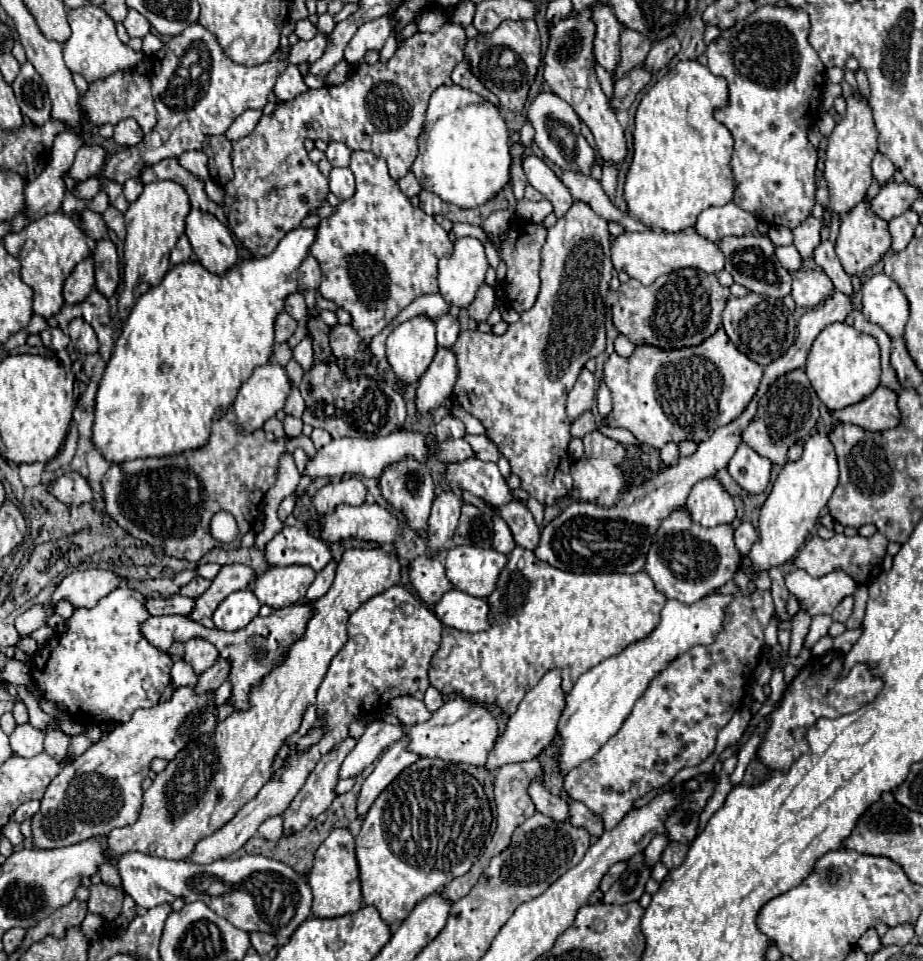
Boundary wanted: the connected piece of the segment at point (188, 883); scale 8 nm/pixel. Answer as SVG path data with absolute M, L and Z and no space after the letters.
M139 851L123 853L119 857L105 853L105 859L117 869L123 889L135 899L139 907L151 909L161 903L173 903L181 897L185 903L203 901L219 917L225 917L235 927L253 933L265 931L285 941L293 931L311 915L311 887L307 875L299 875L289 865L263 857L245 855L241 859L219 859L209 865L197 865L191 861L171 861L151 857Z

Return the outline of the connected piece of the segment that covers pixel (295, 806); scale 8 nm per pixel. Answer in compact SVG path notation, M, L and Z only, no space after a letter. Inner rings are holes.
M347 737L347 739L343 739L341 743L337 743L327 755L323 755L323 757L319 759L319 763L317 763L315 769L309 773L309 777L307 777L305 785L301 787L301 791L299 791L299 793L295 795L295 799L291 801L289 809L283 813L283 817L285 817L285 833L303 829L303 827L309 823L309 819L321 815L321 813L333 803L333 799L337 797L335 785L337 785L337 781L339 781L341 761L351 753L351 749L353 749L355 745L357 745L357 739L355 739L355 737Z

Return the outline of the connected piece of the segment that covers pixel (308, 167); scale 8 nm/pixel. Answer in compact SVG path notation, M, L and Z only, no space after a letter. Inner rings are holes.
M445 23L437 33L417 33L413 37L405 39L387 63L375 63L375 65L361 63L359 67L355 67L355 71L351 73L351 77L345 83L305 91L305 93L297 95L293 101L281 103L275 113L263 115L259 119L253 133L249 133L247 137L243 137L239 141L233 141L231 143L233 145L233 153L231 153L233 179L223 185L223 191L225 191L223 211L225 211L225 217L231 225L231 231L237 237L237 241L253 257L269 255L277 247L277 241L287 231L297 229L301 225L301 221L305 219L305 215L309 215L311 209L315 211L317 207L321 207L327 201L329 185L325 183L325 177L321 175L317 165L313 161L309 161L309 155L303 147L303 141L307 137L311 137L313 141L321 139L325 143L345 141L345 145L353 151L355 149L371 151L377 157L387 161L389 173L395 181L399 177L403 177L411 169L411 165L417 157L417 151L419 151L417 137L423 129L429 97L439 85L449 83L451 71L465 57L465 43L467 43L465 31L453 23ZM269 197L277 197L275 199L277 203L263 203Z

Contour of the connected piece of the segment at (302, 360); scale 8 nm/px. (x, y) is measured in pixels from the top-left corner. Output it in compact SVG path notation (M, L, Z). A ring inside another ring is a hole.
M309 335L293 349L293 359L303 367L303 371L311 369L311 365L313 365L313 345L311 345Z

